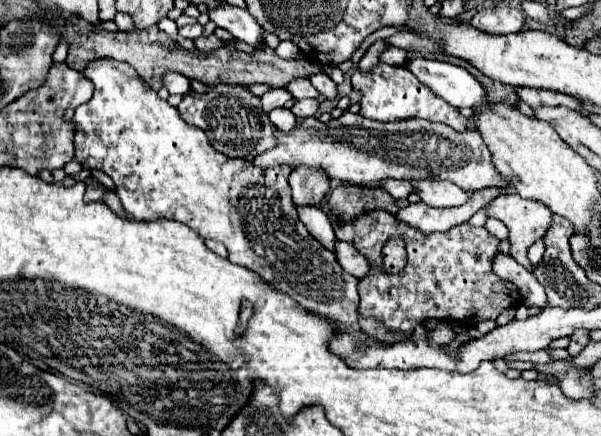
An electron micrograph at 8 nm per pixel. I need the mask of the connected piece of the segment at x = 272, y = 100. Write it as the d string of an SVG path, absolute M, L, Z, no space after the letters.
M270 88L270 90L260 98L260 102L262 102L262 110L272 112L274 108L284 106L290 98L292 98L292 96L290 96L288 90L284 90L284 88Z

